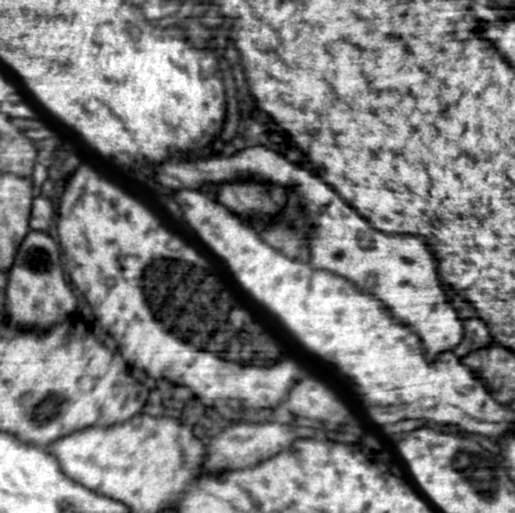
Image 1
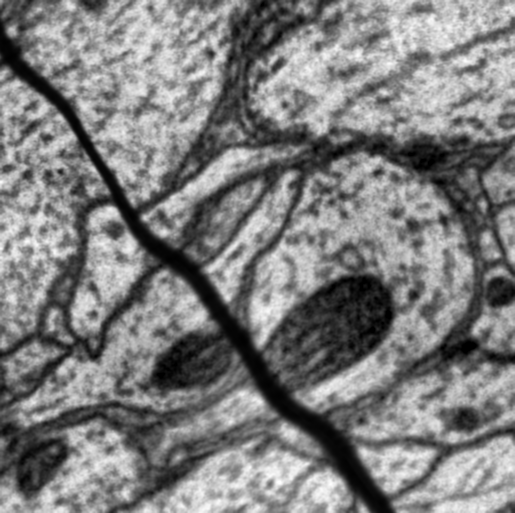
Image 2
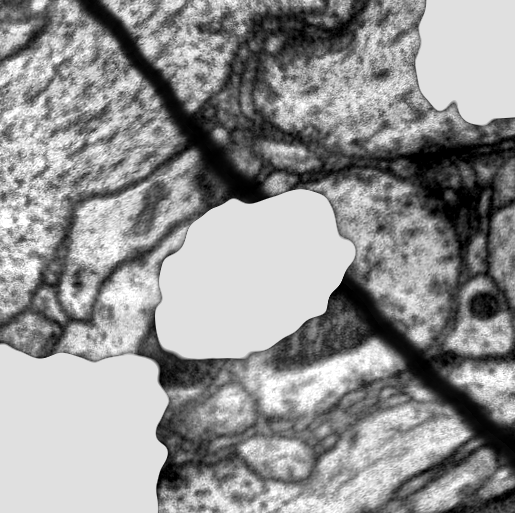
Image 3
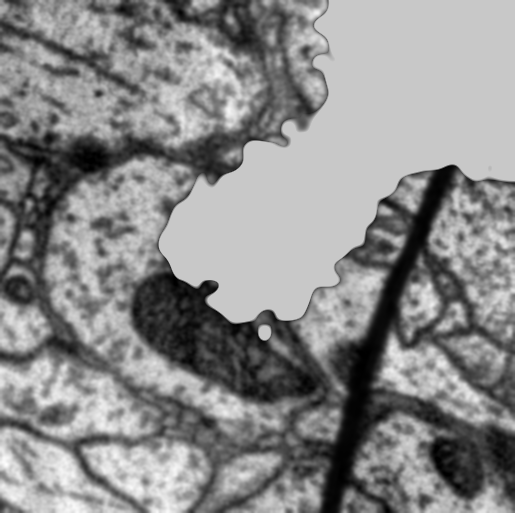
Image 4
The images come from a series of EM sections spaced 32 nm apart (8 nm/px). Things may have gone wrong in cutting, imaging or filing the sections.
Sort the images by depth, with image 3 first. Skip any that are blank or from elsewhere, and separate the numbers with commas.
3, 1, 2, 4

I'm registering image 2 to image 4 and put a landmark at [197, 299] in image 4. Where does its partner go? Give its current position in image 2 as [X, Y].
[329, 306]

